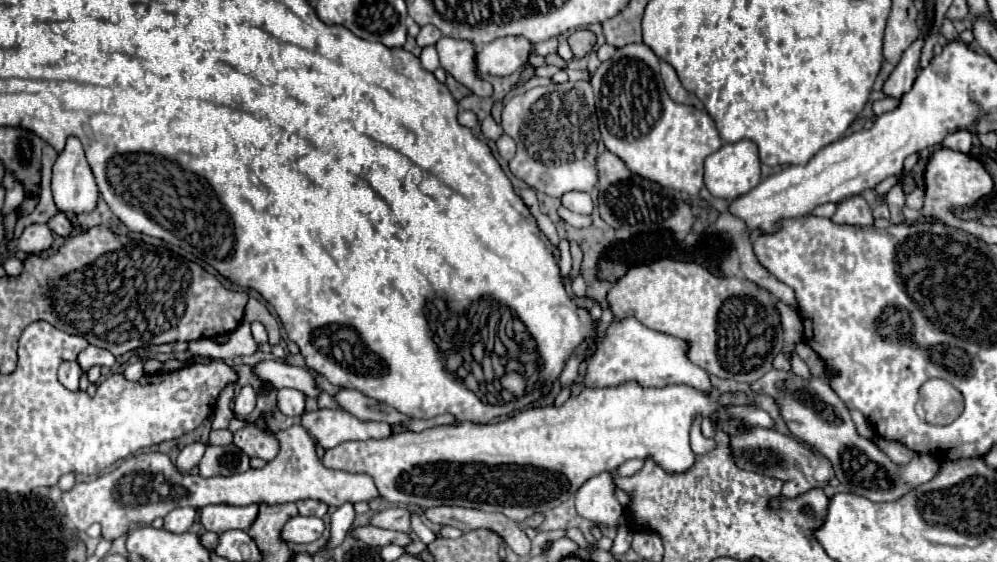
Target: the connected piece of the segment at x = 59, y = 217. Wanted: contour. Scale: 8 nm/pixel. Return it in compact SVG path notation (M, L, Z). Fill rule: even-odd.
M57 213L51 221L49 221L49 227L55 235L63 237L63 239L69 239L73 237L73 223L65 217L65 213Z

